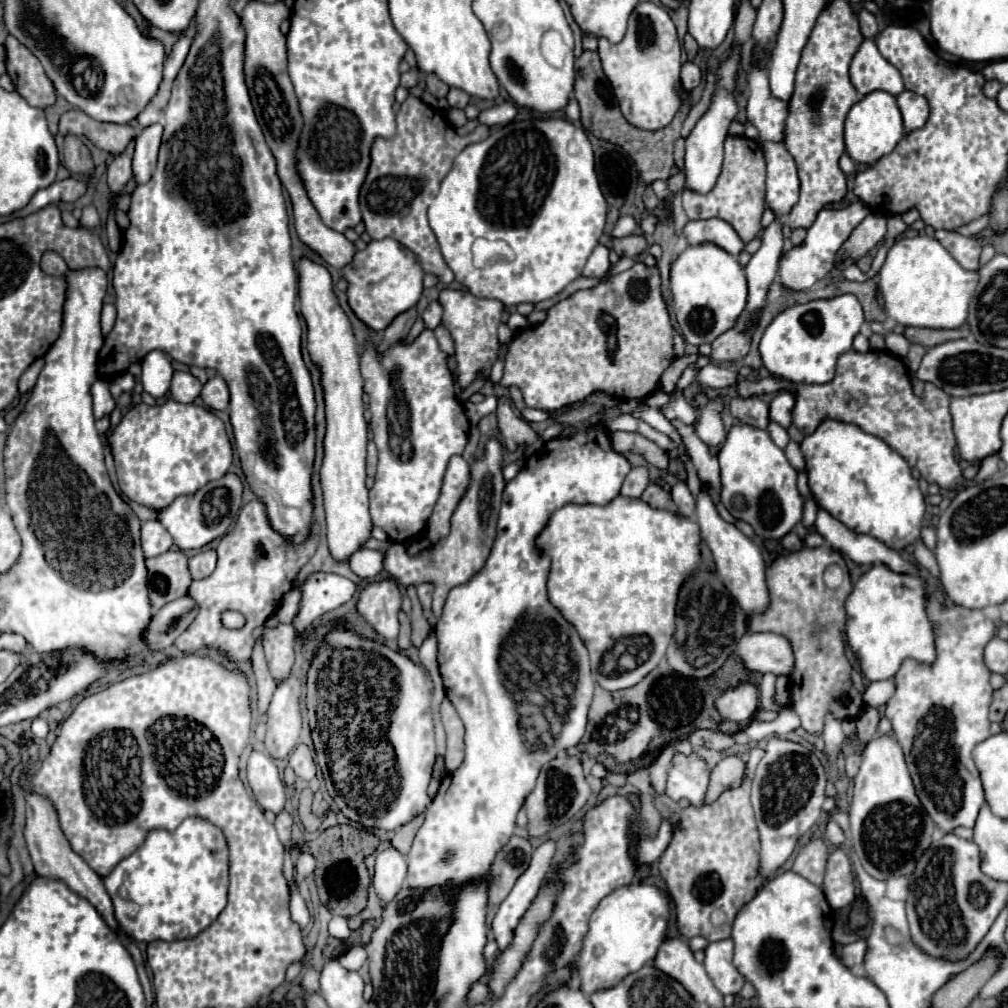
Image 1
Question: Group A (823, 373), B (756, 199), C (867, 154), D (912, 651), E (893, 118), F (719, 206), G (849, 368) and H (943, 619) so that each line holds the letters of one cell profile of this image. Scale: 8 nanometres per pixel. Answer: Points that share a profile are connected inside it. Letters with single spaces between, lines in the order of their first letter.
A
B F
C E
D
G
H

